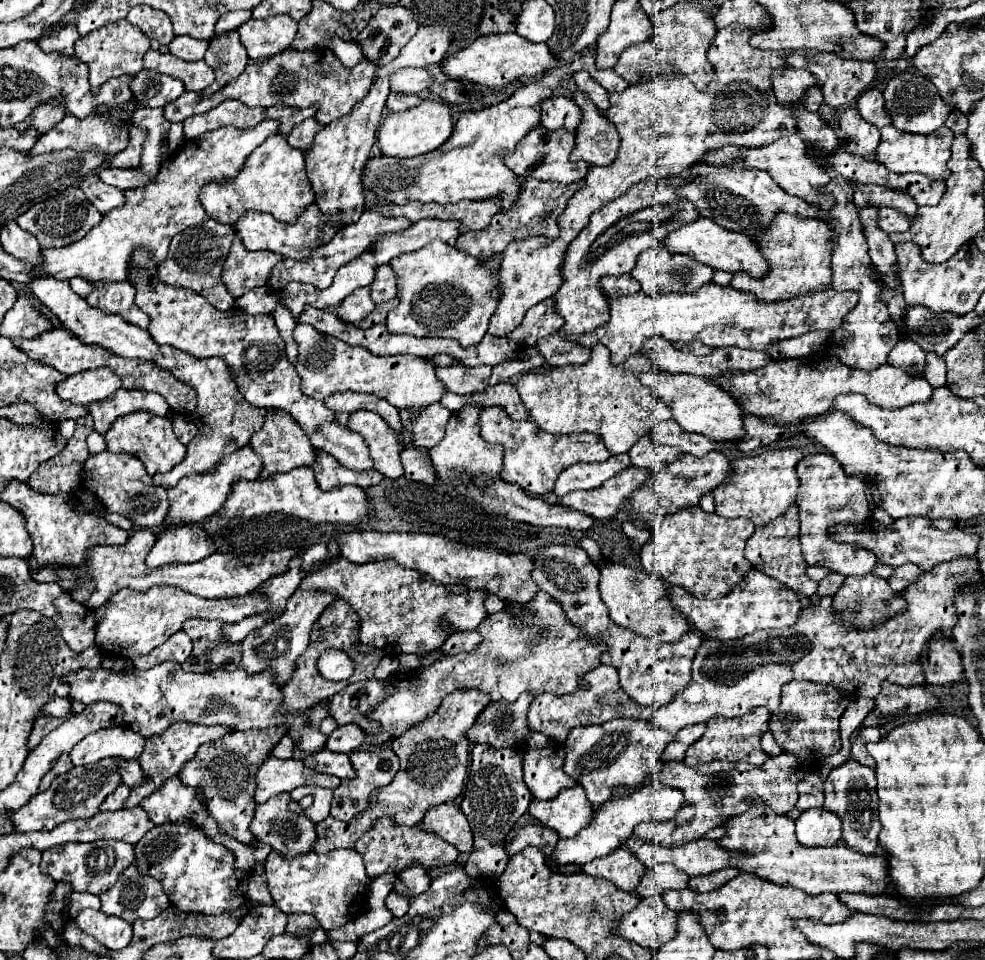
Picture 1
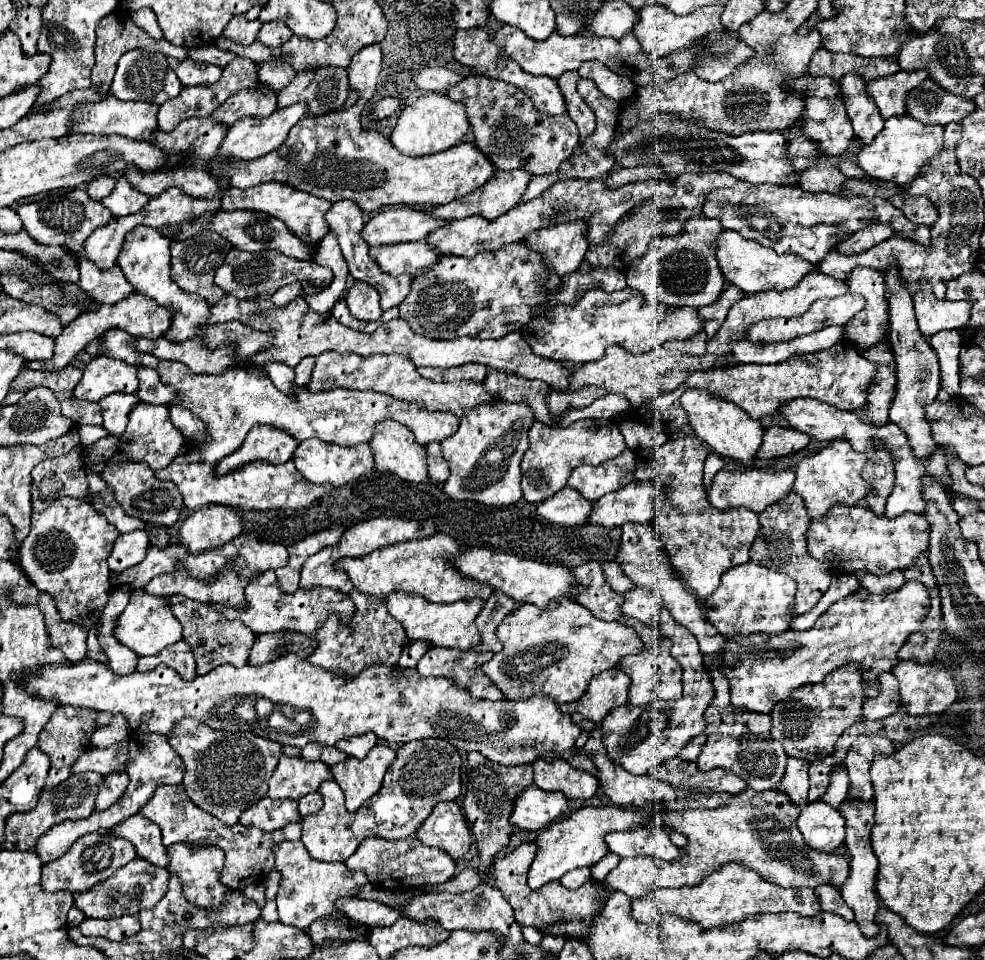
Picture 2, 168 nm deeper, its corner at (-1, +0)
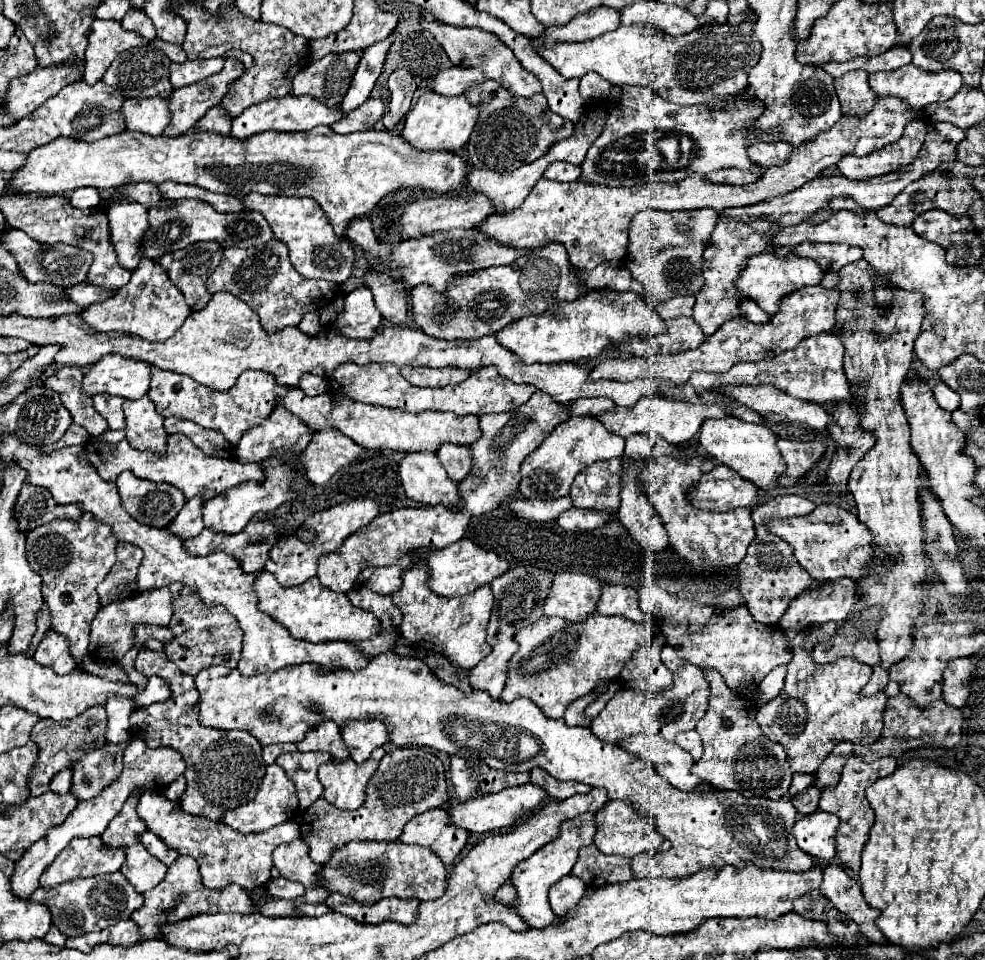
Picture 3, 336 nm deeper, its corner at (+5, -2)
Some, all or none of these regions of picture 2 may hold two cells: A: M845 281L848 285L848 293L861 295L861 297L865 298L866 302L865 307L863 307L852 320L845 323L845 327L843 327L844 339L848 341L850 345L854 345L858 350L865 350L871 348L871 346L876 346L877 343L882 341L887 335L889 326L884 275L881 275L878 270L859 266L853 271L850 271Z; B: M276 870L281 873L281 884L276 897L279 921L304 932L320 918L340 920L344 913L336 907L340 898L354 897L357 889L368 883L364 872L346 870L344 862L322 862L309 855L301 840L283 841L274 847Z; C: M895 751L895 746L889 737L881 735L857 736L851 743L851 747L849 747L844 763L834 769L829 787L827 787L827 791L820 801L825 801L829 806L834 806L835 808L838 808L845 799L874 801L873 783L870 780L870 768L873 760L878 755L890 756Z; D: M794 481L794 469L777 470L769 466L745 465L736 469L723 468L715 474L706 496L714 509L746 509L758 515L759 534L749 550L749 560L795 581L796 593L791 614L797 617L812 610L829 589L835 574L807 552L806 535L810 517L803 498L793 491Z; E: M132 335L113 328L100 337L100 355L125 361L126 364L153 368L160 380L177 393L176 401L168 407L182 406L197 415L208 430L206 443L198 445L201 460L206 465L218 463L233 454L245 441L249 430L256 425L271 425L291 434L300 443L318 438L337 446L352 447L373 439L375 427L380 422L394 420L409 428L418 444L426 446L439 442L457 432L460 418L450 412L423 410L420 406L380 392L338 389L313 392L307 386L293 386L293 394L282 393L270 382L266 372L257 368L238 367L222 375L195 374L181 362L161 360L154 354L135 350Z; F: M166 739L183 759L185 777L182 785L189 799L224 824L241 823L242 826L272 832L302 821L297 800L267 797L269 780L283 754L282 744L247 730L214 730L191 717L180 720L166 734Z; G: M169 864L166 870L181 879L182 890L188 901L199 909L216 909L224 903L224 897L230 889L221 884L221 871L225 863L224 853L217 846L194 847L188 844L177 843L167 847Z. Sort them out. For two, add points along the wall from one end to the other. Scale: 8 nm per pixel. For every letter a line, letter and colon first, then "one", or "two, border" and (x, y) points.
A: one
B: one
C: two, border (843, 764), (849, 779), (846, 798)
D: two, border (792, 491), (789, 491), (757, 514)
E: one
F: two, border (266, 797), (261, 797), (255, 803), (249, 805), (238, 817), (238, 822)
G: one

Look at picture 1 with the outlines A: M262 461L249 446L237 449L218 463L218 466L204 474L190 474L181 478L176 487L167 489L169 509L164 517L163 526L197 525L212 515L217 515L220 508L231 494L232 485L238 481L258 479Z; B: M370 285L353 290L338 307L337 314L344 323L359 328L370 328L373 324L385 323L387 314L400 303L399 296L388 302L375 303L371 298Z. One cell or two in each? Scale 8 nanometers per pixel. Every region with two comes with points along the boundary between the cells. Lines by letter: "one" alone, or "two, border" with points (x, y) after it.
A: one
B: two, border (375, 303), (371, 311), (354, 324)

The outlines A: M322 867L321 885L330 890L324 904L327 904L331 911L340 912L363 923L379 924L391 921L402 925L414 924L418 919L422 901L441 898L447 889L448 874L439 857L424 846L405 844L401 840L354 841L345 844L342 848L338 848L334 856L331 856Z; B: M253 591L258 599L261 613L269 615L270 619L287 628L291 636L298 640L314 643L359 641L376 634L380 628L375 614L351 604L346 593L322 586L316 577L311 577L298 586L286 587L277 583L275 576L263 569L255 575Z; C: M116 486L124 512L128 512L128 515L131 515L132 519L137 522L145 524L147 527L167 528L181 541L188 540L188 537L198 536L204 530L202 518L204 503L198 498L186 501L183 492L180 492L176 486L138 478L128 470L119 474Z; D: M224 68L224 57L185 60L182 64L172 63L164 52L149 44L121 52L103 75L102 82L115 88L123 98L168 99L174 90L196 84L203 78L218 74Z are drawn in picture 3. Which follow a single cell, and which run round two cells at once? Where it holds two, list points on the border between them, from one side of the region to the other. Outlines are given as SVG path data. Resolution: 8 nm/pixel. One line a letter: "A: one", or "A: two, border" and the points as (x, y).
A: two, border (330, 892), (339, 891), (367, 904), (380, 897), (390, 896), (417, 897), (422, 900)
B: one
C: two, border (186, 501), (176, 514), (167, 527)
D: two, border (172, 63), (169, 66), (169, 82), (174, 89)

